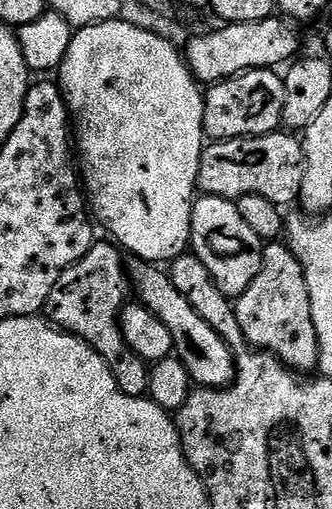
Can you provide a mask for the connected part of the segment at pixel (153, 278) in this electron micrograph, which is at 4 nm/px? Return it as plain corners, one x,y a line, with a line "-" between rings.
139,259
129,260
126,268
131,288
135,296
136,293
140,296
137,297
139,304
158,315
158,319
162,319
162,323
170,327
174,356
186,367
193,386
201,389
224,389
231,385
236,378
236,354
230,351
222,335
218,335
218,331
214,331
214,327
210,327
210,323
206,323
206,319
198,315
198,311
194,311
190,299
186,299
186,295
182,295
182,291
174,287
167,272
159,264

